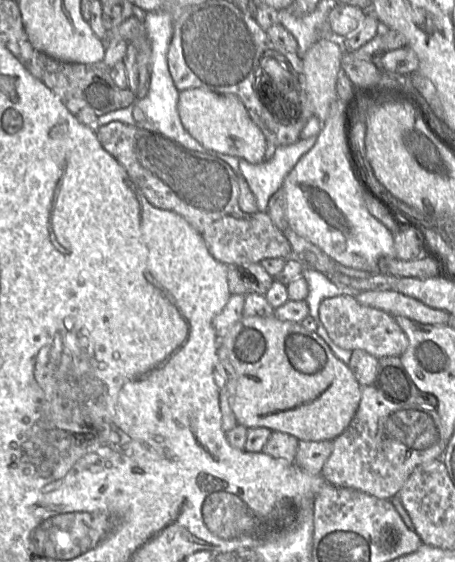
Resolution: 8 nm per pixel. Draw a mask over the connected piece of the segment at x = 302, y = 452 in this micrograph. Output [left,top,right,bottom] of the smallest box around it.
[295,440,333,475]

